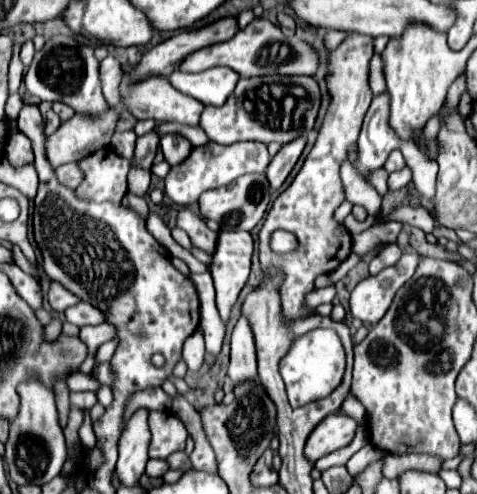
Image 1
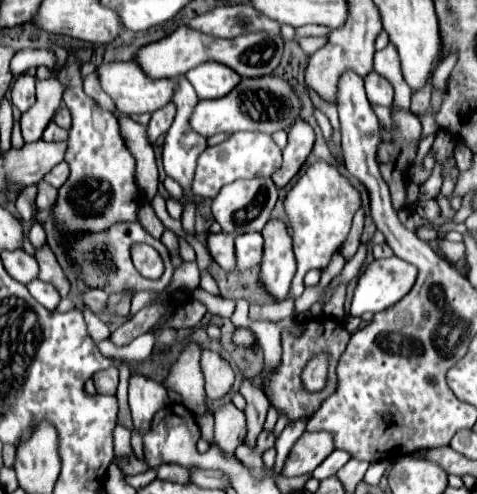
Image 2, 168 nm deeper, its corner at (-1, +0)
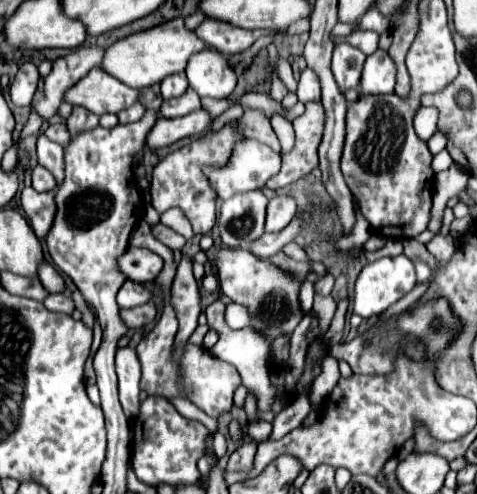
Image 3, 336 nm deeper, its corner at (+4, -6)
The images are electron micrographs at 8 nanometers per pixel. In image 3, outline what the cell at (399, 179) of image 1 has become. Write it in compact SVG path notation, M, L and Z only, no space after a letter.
M424 108L424 112L418 112L414 116L414 130L424 142L428 142L434 136L436 120L438 120L438 110L436 108Z

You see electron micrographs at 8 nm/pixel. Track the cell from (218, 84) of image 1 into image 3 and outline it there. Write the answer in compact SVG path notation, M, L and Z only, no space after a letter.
M204 50L188 60L186 76L200 98L228 98L236 88L236 74L218 52Z

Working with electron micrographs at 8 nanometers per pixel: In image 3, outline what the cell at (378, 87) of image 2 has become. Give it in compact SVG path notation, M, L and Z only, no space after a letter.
M376 50L372 56L366 58L366 64L362 70L362 80L360 80L362 94L368 94L368 96L392 94L394 78L396 78L396 66L392 58L386 52Z

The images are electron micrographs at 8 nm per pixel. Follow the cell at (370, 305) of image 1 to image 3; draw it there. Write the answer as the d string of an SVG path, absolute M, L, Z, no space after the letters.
M404 254L370 262L362 268L362 272L354 284L354 314L362 316L362 318L378 316L386 308L390 308L394 302L398 302L402 296L406 296L414 286L416 286L414 266L412 266L410 258L406 258Z

